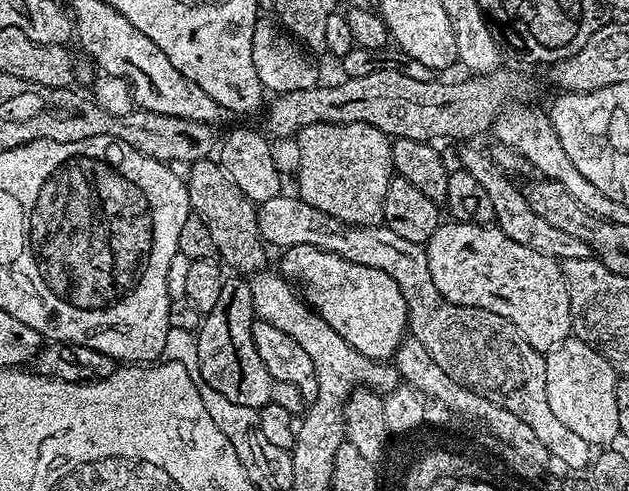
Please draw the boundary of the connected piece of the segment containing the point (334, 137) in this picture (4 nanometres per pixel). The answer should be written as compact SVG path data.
M353 122L305 126L299 129L298 140L299 199L341 224L378 225L383 219L385 190L389 190L393 175L392 137L377 126Z

